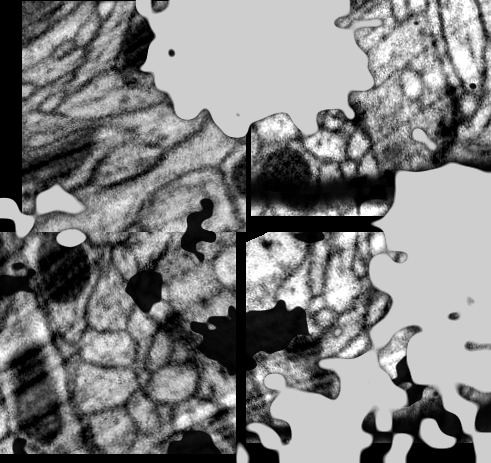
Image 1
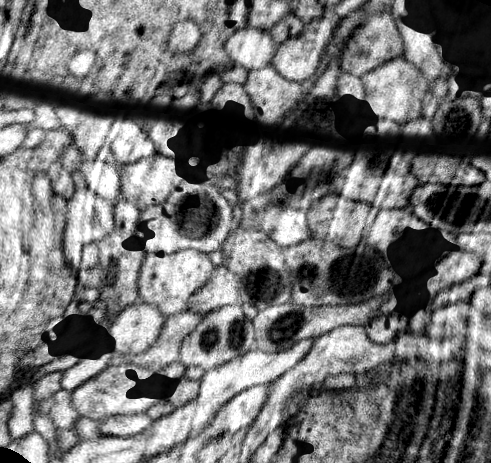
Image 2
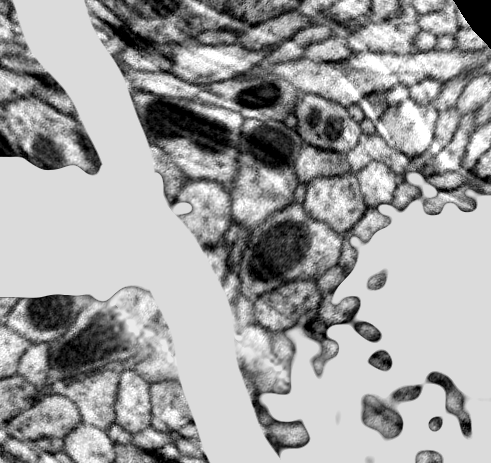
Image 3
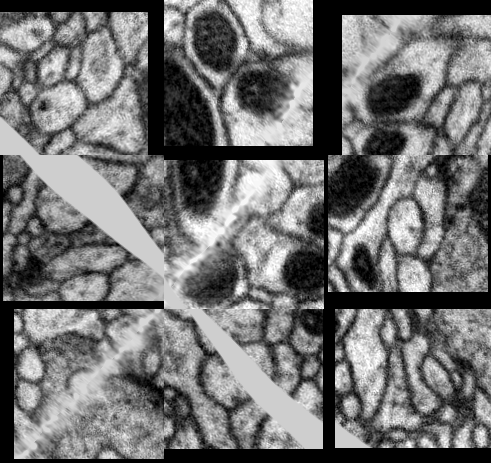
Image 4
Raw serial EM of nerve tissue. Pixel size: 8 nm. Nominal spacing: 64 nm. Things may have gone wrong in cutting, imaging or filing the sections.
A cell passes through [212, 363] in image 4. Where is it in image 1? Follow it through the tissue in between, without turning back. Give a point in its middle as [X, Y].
[276, 119]

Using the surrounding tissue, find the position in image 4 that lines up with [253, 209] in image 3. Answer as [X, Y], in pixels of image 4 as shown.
[259, 239]

